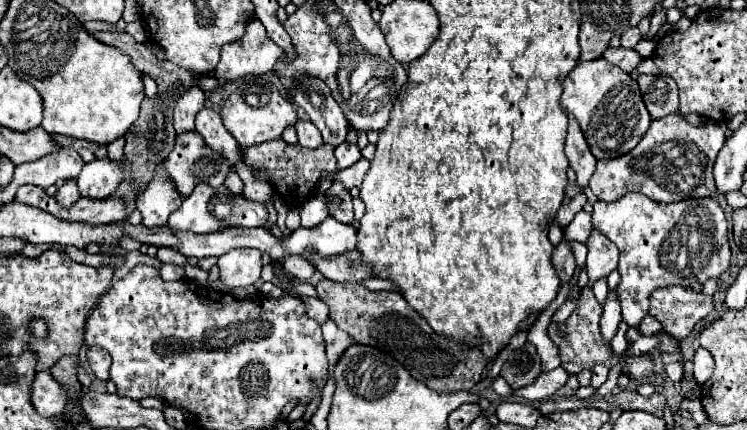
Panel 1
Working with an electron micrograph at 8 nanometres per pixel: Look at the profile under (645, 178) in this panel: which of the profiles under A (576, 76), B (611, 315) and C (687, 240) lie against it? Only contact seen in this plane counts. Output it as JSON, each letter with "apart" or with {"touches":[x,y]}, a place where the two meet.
{"A":{"touches":[631,149]},"B":"apart","C":{"touches":[652,199]}}

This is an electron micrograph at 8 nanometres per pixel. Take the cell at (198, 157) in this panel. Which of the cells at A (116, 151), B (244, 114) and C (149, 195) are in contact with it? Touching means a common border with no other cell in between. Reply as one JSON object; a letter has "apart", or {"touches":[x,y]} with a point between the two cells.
{"A":"apart","B":"apart","C":{"touches":[173,180]}}

